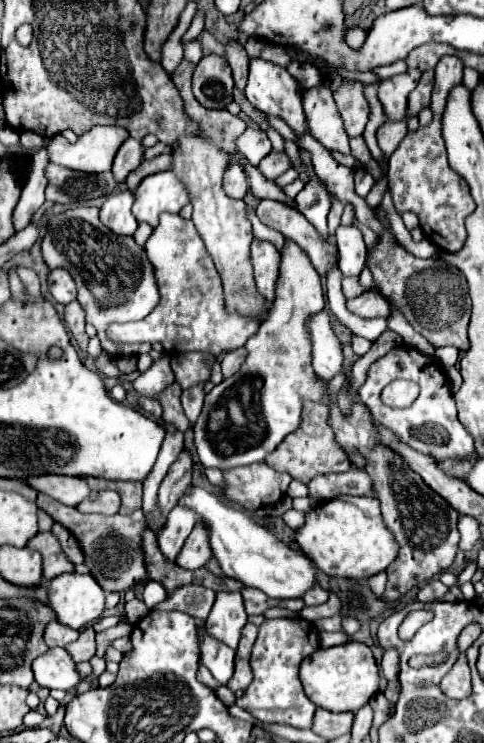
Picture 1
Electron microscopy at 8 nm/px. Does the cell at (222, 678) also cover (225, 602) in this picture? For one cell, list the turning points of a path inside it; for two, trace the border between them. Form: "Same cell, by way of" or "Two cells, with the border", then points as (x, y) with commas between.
Two cells, with the border (203, 627), (212, 639), (218, 640), (220, 643), (236, 651)

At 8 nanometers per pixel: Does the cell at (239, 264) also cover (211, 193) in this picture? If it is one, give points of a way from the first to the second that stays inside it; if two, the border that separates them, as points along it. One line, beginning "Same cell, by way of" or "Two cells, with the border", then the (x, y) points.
Same cell, by way of (212, 231)

